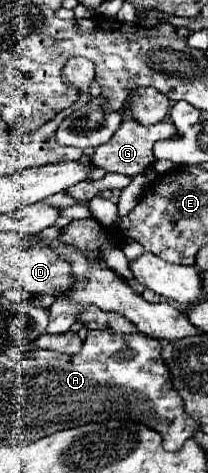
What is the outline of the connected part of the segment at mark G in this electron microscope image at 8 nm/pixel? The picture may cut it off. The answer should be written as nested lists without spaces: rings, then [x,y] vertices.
[[[125,118],[119,126],[119,130],[113,134],[113,138],[107,144],[101,144],[95,148],[95,154],[91,158],[91,164],[97,168],[103,168],[105,172],[115,172],[115,174],[125,174],[125,176],[137,176],[143,172],[147,166],[155,162],[153,156],[153,144],[159,140],[169,140],[175,138],[175,126],[167,122],[159,122],[155,126],[139,126],[133,118]]]

